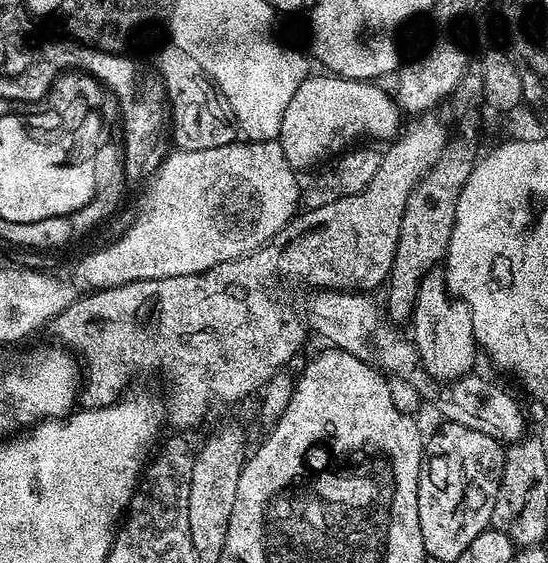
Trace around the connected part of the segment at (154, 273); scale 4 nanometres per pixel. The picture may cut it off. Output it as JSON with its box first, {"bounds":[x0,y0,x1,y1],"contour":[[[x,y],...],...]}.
{"bounds":[77,140,303,291],"contour":[[[238,140],[223,148],[174,149],[148,179],[149,199],[145,211],[126,228],[118,242],[87,255],[78,264],[77,274],[89,288],[99,291],[125,282],[201,274],[221,261],[247,257],[267,245],[298,213],[297,201],[302,201],[303,186],[297,183],[297,177],[298,171],[288,162],[277,140]]]}

